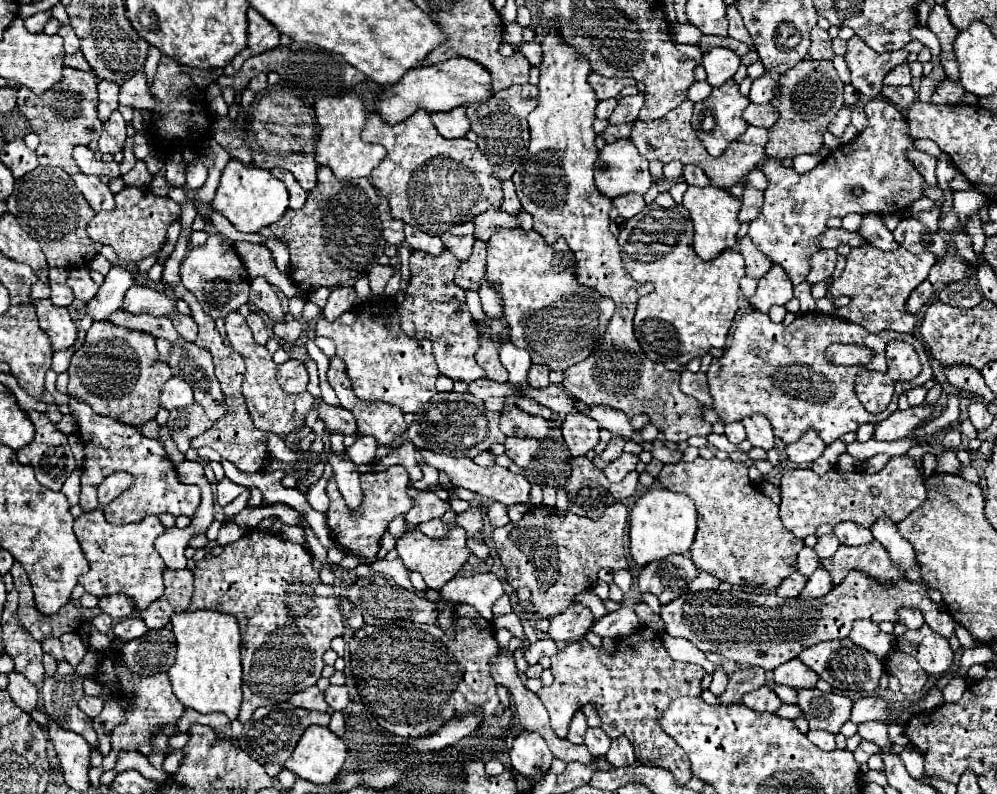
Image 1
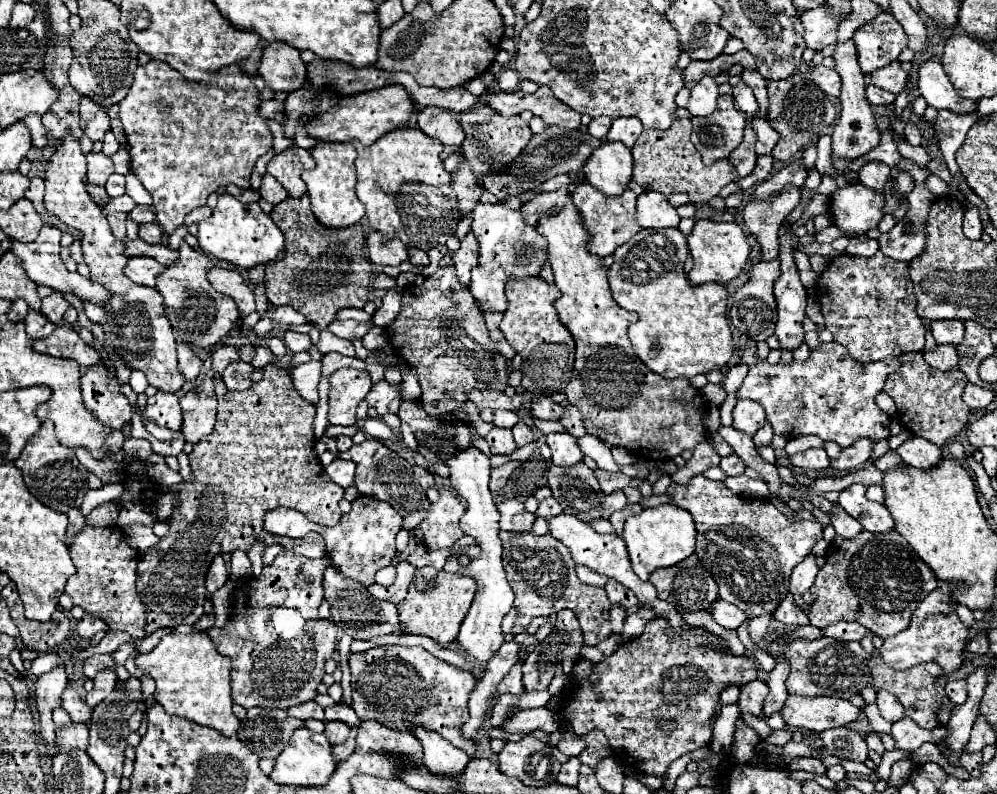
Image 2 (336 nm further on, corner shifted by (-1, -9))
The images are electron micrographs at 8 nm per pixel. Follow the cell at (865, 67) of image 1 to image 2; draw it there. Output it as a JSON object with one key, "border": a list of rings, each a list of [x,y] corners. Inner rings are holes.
{"border":[[[880,13],[854,33],[858,63],[864,75],[890,65],[906,49],[906,33],[890,13]]]}

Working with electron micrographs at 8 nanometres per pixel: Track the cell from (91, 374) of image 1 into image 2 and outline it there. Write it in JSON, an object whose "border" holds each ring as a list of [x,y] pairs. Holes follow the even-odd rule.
{"border":[[[102,359],[82,375],[82,397],[90,413],[112,429],[122,429],[132,417],[128,397],[120,393],[118,379],[108,371]]]}

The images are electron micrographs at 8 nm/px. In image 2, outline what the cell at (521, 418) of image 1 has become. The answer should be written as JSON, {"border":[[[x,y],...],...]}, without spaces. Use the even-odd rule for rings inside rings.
{"border":[[[494,427],[494,429],[486,435],[486,441],[488,441],[488,445],[490,445],[492,455],[510,455],[510,453],[514,453],[514,451],[518,449],[518,445],[516,445],[510,429]]]}

